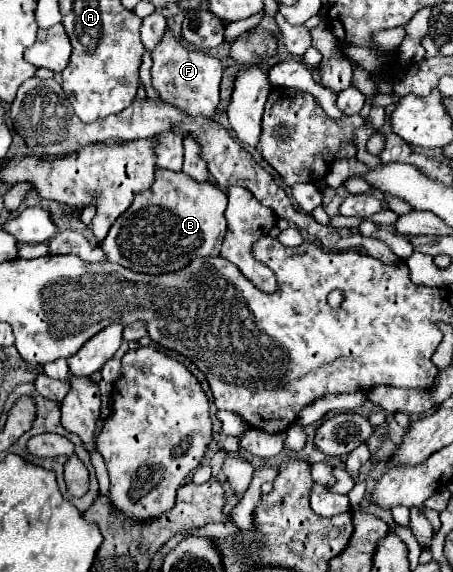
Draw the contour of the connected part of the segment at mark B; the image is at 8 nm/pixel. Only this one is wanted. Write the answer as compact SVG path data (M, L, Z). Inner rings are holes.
M157 169L155 183L149 189L141 191L133 199L131 207L123 215L119 215L119 219L109 229L109 235L103 239L101 249L105 251L107 261L119 263L121 267L127 267L131 271L139 271L147 275L175 273L187 267L195 257L217 257L219 255L223 235L227 233L227 221L223 217L225 207L227 207L227 195L213 183L209 181L199 183L185 173L171 173L165 169Z

